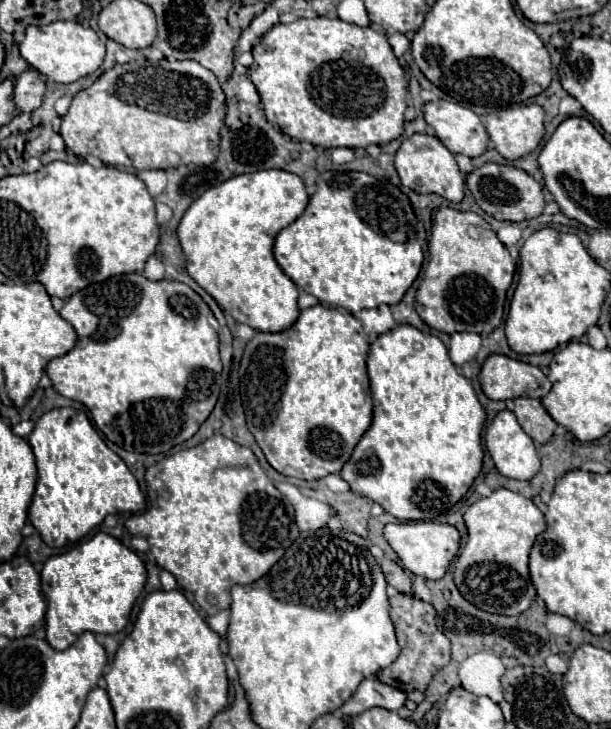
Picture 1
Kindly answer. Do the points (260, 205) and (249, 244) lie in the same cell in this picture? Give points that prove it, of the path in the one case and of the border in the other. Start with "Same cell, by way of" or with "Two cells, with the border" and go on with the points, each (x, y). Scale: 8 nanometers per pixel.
Same cell, by way of (241, 229)

